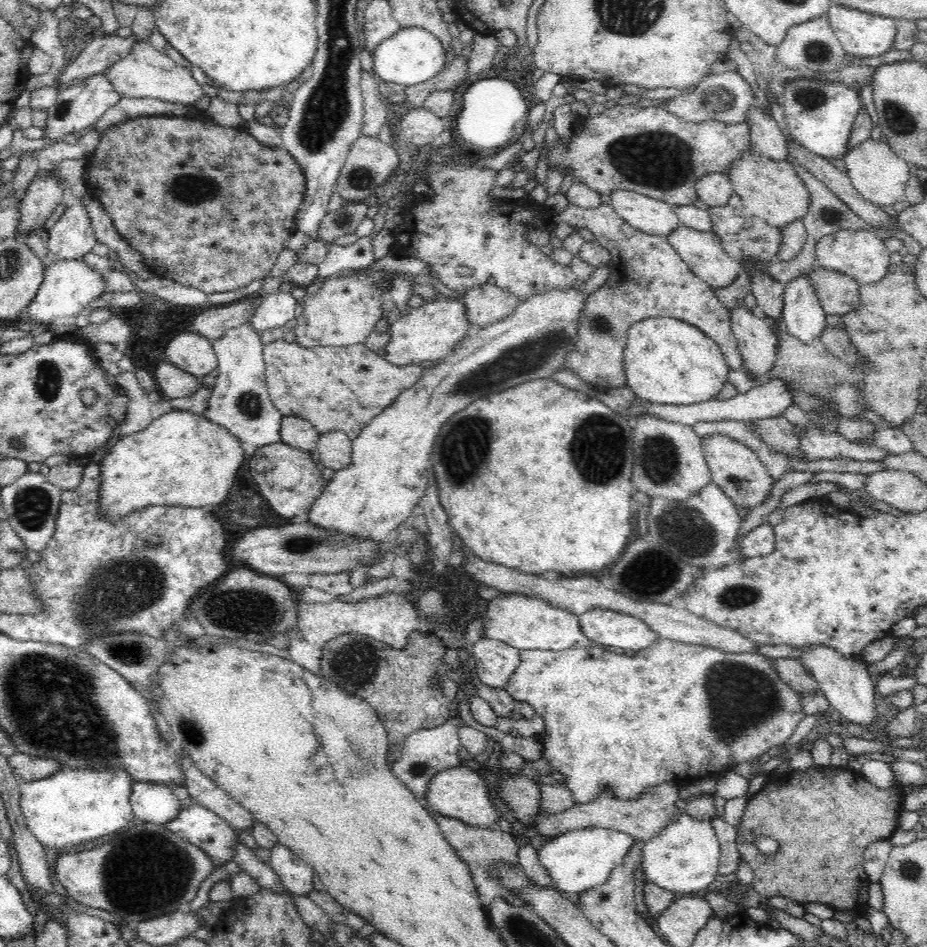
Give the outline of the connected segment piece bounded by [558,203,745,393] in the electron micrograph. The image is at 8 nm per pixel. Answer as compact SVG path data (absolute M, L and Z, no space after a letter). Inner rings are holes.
M569 203L558 215L562 222L566 222L575 230L574 232L582 230L582 228L590 230L596 238L596 242L607 248L611 254L611 260L607 264L610 271L608 282L602 284L600 288L590 293L586 298L586 304L584 304L584 308L580 312L580 320L578 320L576 348L572 348L572 352L566 356L564 371L576 372L601 393L610 388L626 386L623 350L627 343L628 331L632 324L648 317L670 317L698 327L706 336L714 339L721 346L729 369L745 370L743 358L737 345L737 338L732 330L730 309L720 303L713 292L714 289L707 282L700 280L692 272L677 250L668 242L667 237L652 236L632 228L615 213L611 204L602 203L597 208L586 209Z

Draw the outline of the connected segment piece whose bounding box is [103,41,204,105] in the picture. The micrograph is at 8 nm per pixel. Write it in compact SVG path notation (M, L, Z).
M146 41L134 44L132 50L122 60L116 60L103 73L122 97L158 98L168 102L194 105L204 94L202 85L192 77L192 71L188 67L176 63Z

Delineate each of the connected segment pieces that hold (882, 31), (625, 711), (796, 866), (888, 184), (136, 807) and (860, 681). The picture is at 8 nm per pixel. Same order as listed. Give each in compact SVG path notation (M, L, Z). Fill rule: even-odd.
M833 4L826 13L834 35L851 57L876 57L890 51L894 40L897 38L897 20L884 16L878 16L870 12L862 12L855 8L846 8L839 4Z
M660 637L652 647L634 652L634 654L616 654L596 646L594 648L570 648L564 651L524 650L520 656L520 664L508 681L505 690L514 700L528 702L534 708L535 714L543 718L545 722L543 734L549 738L541 740L541 754L558 772L563 784L572 791L574 804L591 803L606 789L610 789L617 799L632 800L637 799L644 791L657 784L671 782L676 786L684 786L696 780L714 777L722 771L730 770L732 763L736 766L739 762L750 761L753 758L758 760L758 757L766 752L778 751L792 736L798 721L806 716L803 714L799 692L790 688L778 676L770 658L758 653L724 652L718 648L700 644L684 644Z
M812 767L806 771L794 771L790 770L788 773L781 775L775 779L769 779L763 788L756 794L751 796L747 801L745 810L742 816L742 822L738 825L737 830L737 842L741 857L748 863L748 865L754 871L754 880L751 886L754 888L761 897L774 897L782 896L788 897L789 899L798 901L799 903L805 904L809 902L821 902L827 904L833 910L842 910L844 912L858 913L860 916L864 916L863 910L868 906L869 897L869 877L863 867L863 855L867 846L876 840L889 839L892 834L896 831L896 824L898 824L898 816L903 811L903 793L900 791L899 785L894 785L891 789L882 789L875 784L870 783L862 775L861 772L853 771L848 767L834 768L834 767ZM758 836L770 836L777 840L781 844L780 852L776 856L767 857L761 853L754 844Z
M873 139L865 140L847 151L843 161L853 187L866 200L884 208L892 208L897 202L905 200L904 191L911 177L909 165L895 152L892 152L888 143Z
M134 781L130 800L133 815L154 824L170 822L182 809L180 799L169 786L160 783Z
M806 646L801 648L799 661L814 677L819 690L826 695L832 708L835 708L850 722L867 728L876 720L876 688L872 683L868 663L858 657L845 657L840 651L828 646Z

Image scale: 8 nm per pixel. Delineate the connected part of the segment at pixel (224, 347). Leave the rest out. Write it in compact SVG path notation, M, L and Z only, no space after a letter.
M249 316L249 320L236 328L227 330L224 336L212 343L218 361L218 377L208 404L208 409L203 413L206 419L213 423L220 424L226 428L233 436L236 436L241 447L247 456L252 456L257 448L281 442L281 422L283 414L280 413L273 404L266 381L266 364L263 357L263 342L261 336L254 331Z

